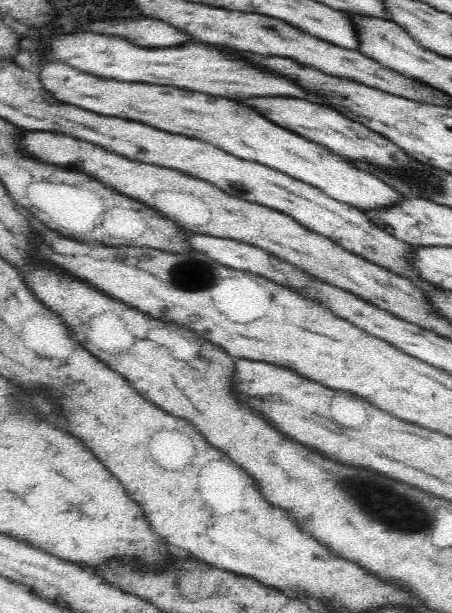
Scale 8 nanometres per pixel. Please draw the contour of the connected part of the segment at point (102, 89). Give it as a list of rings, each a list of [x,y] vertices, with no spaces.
[[[48,61],[48,65],[42,65],[40,79],[46,85],[46,89],[64,103],[98,111],[102,115],[142,121],[162,131],[202,139],[238,159],[258,161],[270,169],[276,169],[302,183],[317,187],[332,199],[363,212],[384,211],[394,205],[400,205],[406,198],[398,188],[386,183],[386,180],[354,167],[350,161],[324,149],[322,145],[312,143],[292,131],[286,131],[262,115],[258,119],[258,113],[254,113],[254,109],[250,109],[246,103],[244,103],[244,123],[242,123],[242,119],[236,115],[238,101],[202,95],[194,91],[180,91],[178,87],[156,87],[146,83],[118,83],[110,79],[98,79],[82,71],[78,73],[74,67],[66,65],[64,61]]]

